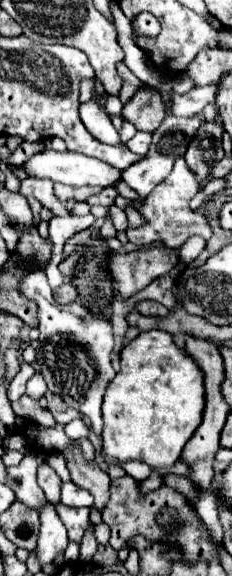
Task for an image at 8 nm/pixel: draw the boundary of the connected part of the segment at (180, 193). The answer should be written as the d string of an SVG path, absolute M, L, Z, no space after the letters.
M178 158L174 162L174 170L170 172L170 176L166 176L152 192L150 196L146 198L146 204L138 204L138 201L131 201L117 196L115 199L115 205L121 210L125 210L127 206L136 208L140 214L146 216L148 224L142 226L142 228L128 228L126 230L126 236L132 244L140 244L142 240L142 246L148 246L152 242L162 242L166 244L168 248L180 248L186 238L194 236L194 234L200 234L202 238L210 238L212 236L212 230L210 230L210 224L206 220L206 216L202 216L202 212L194 212L190 210L190 200L192 196L198 192L198 182L196 182L196 176L194 172L190 172L190 168L186 166L184 158Z

